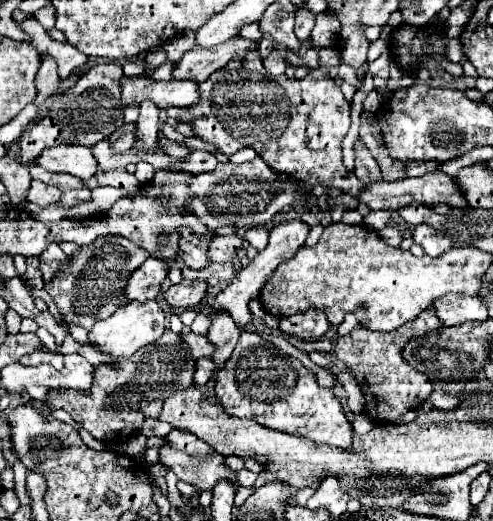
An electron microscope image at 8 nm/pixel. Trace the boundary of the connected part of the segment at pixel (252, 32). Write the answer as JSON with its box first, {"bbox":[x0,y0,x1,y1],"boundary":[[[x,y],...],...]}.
{"bbox":[238,22,262,41],"boundary":[[[254,22],[250,25],[244,26],[238,35],[240,35],[240,37],[244,37],[244,39],[250,39],[252,41],[261,39],[262,32],[259,27],[259,22]]]}

